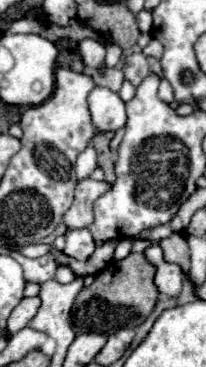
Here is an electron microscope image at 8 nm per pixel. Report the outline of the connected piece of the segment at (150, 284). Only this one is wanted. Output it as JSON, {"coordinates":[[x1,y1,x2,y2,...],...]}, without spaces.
{"coordinates":[[130,253,122,261,110,261,106,269,96,275,90,287,84,287,72,307,72,327,76,333,114,335,126,327,138,327,154,311,158,303,158,289,154,285,156,265,148,263,142,253]]}

